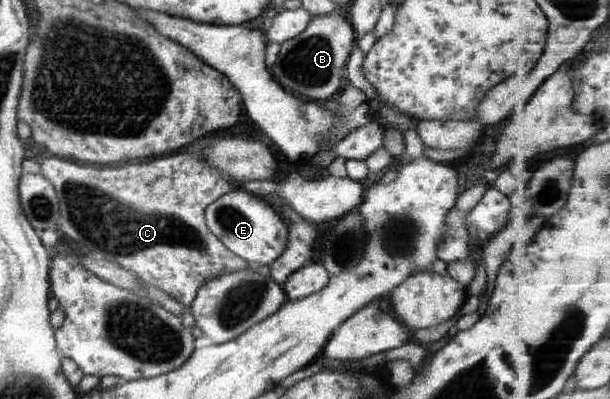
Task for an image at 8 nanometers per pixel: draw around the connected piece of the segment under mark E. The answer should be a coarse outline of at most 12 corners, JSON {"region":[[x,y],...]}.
{"region":[[242,188],[204,209],[206,226],[254,267],[285,250],[288,230]]}

